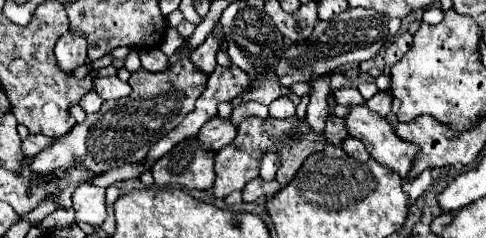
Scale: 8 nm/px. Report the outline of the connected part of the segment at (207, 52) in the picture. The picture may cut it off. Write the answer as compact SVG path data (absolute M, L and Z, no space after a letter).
M218 23L214 27L214 31L208 35L208 39L198 49L192 51L190 61L198 71L202 71L206 75L210 75L214 71L214 67L216 67L216 51L220 49L220 37L222 37L222 31L220 31L220 23Z

